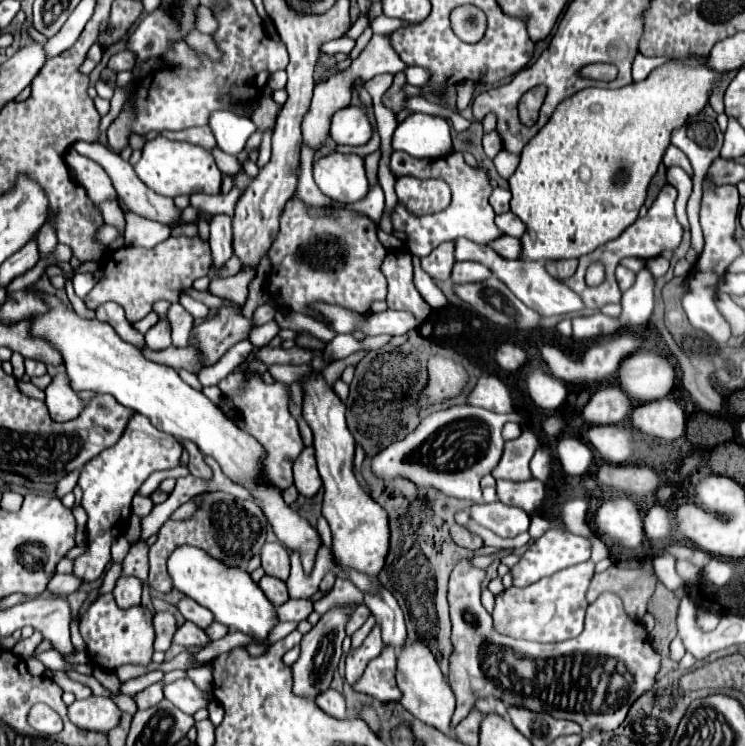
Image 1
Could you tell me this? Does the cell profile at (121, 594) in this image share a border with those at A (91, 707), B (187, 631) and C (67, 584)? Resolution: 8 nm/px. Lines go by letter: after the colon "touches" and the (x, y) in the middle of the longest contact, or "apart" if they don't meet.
A: apart
B: apart
C: apart

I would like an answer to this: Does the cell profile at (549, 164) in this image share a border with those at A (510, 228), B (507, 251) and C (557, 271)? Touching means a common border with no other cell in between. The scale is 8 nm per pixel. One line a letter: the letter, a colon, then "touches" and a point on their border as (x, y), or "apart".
A: touches (521, 220)
B: touches (520, 248)
C: touches (561, 259)

